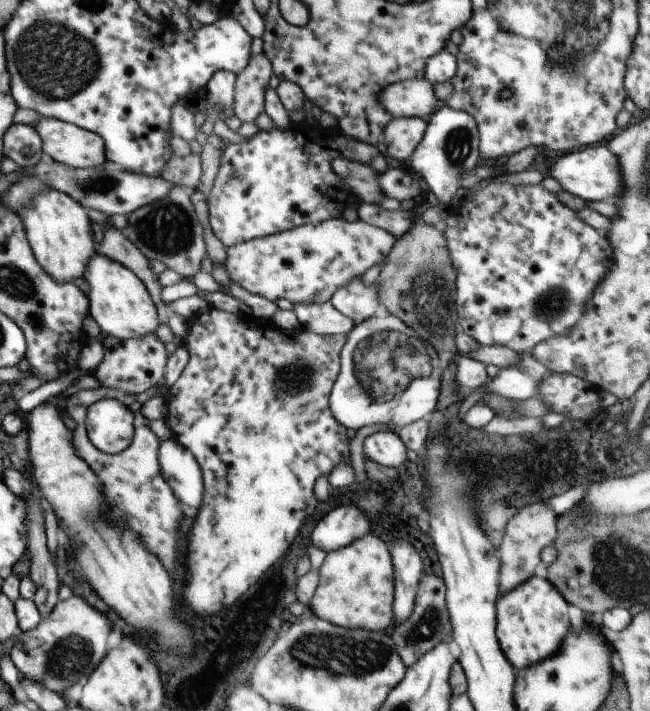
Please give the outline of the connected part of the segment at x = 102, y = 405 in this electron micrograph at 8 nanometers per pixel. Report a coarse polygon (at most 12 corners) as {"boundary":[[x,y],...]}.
{"boundary":[[114,399],[86,413],[88,438],[114,455],[134,436],[134,414]]}

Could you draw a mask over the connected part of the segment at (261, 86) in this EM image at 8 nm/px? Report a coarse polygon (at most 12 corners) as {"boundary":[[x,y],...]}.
{"boundary":[[260,53],[236,74],[234,114],[242,123],[265,111],[272,63]]}

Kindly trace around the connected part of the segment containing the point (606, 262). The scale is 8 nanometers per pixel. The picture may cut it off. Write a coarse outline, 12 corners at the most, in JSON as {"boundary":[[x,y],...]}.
{"boundary":[[542,184],[449,214],[458,327],[568,334],[612,246]]}

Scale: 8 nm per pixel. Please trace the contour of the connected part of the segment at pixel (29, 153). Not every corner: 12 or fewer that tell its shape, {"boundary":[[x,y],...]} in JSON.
{"boundary":[[33,126],[8,130],[4,154],[18,166],[36,166],[42,140]]}

